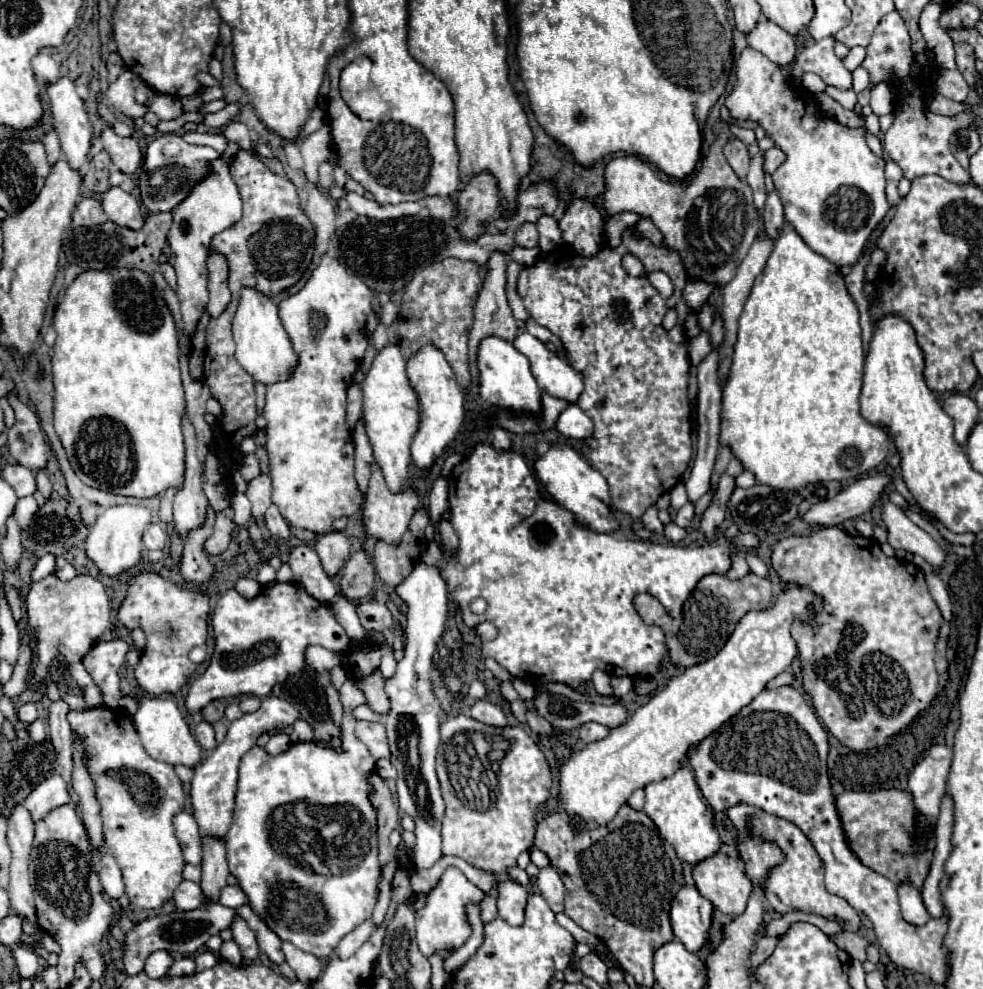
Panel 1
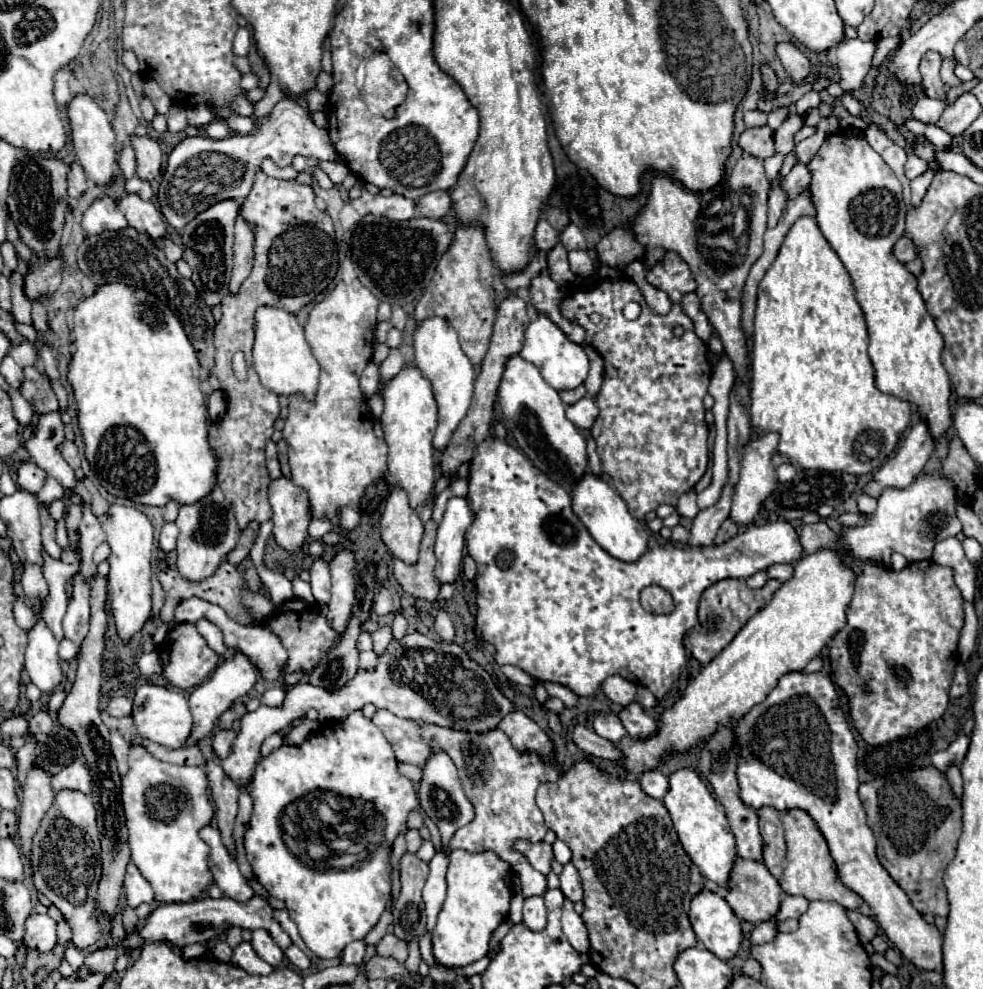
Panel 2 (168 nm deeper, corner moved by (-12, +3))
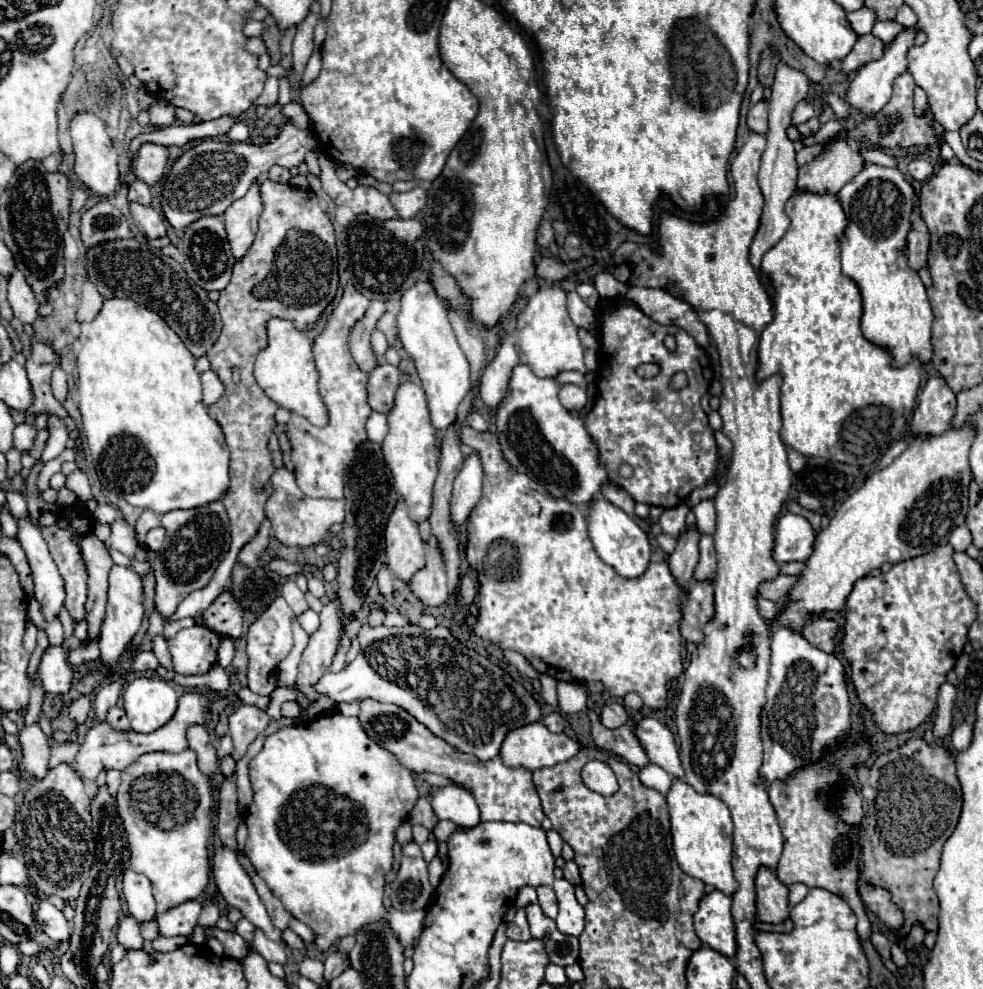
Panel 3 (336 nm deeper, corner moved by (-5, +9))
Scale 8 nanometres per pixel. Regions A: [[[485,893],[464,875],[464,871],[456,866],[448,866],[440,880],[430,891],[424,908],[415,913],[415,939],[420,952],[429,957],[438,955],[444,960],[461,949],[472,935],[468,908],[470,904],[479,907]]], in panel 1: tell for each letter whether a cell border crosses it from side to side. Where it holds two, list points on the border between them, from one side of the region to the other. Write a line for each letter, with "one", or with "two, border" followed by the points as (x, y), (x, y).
A: one

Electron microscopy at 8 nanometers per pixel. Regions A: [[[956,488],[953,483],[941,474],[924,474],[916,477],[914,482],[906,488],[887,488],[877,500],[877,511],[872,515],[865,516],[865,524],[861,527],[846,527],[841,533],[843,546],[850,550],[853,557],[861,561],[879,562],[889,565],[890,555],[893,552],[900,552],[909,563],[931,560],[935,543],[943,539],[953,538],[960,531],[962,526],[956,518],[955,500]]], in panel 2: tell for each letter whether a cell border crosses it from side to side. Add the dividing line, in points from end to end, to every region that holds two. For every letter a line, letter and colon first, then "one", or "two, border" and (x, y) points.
A: one

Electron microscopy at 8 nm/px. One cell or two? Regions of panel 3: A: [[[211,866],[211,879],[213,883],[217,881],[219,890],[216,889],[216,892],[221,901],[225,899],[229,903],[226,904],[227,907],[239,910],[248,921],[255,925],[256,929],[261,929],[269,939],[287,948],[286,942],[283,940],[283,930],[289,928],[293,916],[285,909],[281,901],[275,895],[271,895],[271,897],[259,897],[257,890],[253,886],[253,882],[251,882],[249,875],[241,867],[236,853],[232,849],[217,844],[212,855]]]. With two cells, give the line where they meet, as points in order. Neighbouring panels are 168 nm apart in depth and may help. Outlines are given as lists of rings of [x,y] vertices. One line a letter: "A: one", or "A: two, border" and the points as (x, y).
A: two, border (261, 898), (260, 900), (265, 907), (268, 917), (276, 927), (282, 930)

